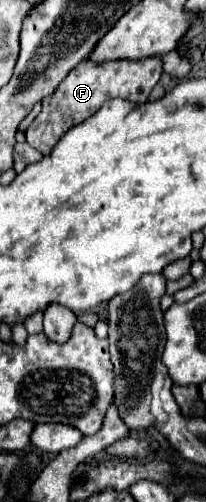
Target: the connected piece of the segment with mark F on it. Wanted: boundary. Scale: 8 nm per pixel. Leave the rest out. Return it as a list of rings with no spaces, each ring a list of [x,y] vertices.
[[[144,57],[138,61],[130,59],[118,59],[118,61],[104,61],[94,63],[90,59],[82,61],[76,69],[68,73],[68,77],[60,83],[56,93],[52,97],[46,97],[42,101],[40,115],[32,121],[32,125],[26,129],[26,141],[38,149],[42,155],[50,155],[52,147],[58,143],[58,139],[76,123],[82,123],[86,117],[94,115],[104,101],[108,99],[128,99],[134,103],[146,103],[152,87],[160,81],[162,75],[162,59],[160,57]]]

